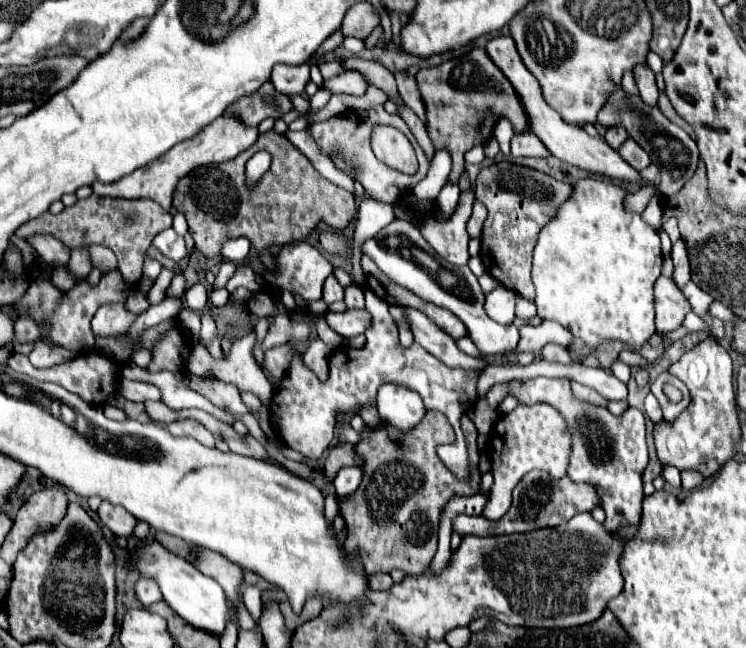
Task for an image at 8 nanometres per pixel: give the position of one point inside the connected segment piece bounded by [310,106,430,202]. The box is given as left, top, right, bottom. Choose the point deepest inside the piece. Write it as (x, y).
(350, 134)

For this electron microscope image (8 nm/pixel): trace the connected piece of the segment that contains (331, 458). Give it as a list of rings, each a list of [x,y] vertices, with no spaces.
[[[336,444],[330,448],[326,464],[324,464],[324,474],[326,480],[332,482],[332,478],[336,476],[336,472],[344,466],[362,466],[362,458],[356,454],[354,444]]]

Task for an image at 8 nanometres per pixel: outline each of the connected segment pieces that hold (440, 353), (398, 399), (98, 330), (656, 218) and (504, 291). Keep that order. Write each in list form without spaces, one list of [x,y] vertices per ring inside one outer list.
[[[404,308],[406,318],[410,320],[412,332],[414,332],[414,340],[428,350],[432,356],[436,356],[440,362],[444,362],[450,368],[462,368],[462,370],[483,370],[488,362],[468,356],[466,352],[462,352],[456,346],[456,340],[446,334],[444,330],[440,330],[426,314],[422,314],[420,310],[412,310],[412,308]]]
[[[396,384],[382,386],[378,390],[378,414],[384,424],[394,426],[400,432],[412,430],[424,418],[426,410],[418,394]]]
[[[124,302],[118,304],[104,304],[100,306],[98,314],[92,318],[92,332],[94,336],[114,336],[122,334],[134,322],[134,314],[124,310]]]
[[[654,196],[654,198],[648,202],[646,210],[642,212],[642,220],[644,220],[646,224],[650,224],[652,228],[660,230],[660,228],[662,228],[662,216],[664,216],[664,210],[662,210],[660,198],[658,198],[658,196]]]
[[[498,286],[492,292],[488,292],[484,300],[486,314],[502,324],[510,324],[514,320],[514,306],[516,306],[516,294],[504,286]]]

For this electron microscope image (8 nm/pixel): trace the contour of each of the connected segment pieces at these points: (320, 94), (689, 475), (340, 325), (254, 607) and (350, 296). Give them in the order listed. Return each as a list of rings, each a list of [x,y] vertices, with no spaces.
[[[320,88],[320,90],[318,90],[318,92],[316,92],[312,98],[310,98],[310,112],[316,112],[316,110],[324,108],[324,106],[328,104],[330,96],[332,96],[332,92],[330,92],[330,90]]]
[[[682,470],[682,488],[694,490],[704,484],[704,476],[698,470]]]
[[[346,310],[346,312],[326,312],[326,320],[330,328],[334,328],[340,336],[352,338],[364,334],[372,326],[372,316],[368,310]]]
[[[244,586],[244,588],[242,588],[242,596],[244,596],[244,606],[248,608],[250,616],[254,618],[254,622],[258,622],[260,616],[262,616],[260,588],[256,588],[256,586]]]
[[[350,284],[344,288],[344,302],[348,308],[364,308],[364,292],[356,284]]]

